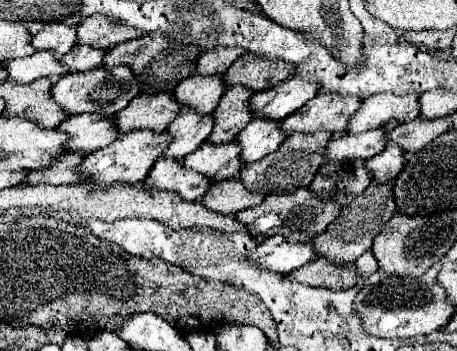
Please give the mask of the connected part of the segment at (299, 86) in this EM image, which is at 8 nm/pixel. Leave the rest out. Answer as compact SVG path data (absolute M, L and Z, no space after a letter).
M288 77L264 93L256 93L252 97L252 109L256 117L268 119L284 119L290 113L298 111L304 103L308 103L318 93L318 85L312 81L304 81L300 77Z

